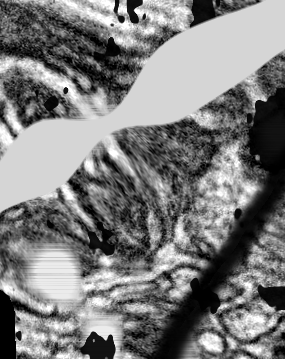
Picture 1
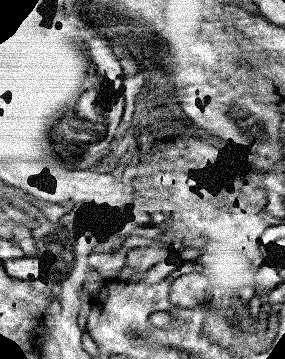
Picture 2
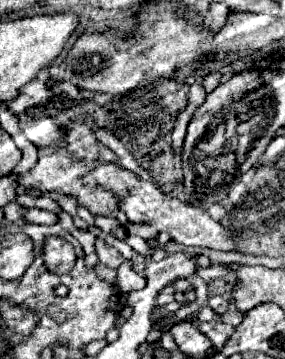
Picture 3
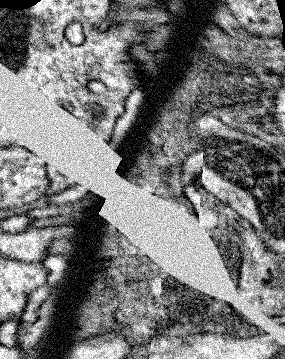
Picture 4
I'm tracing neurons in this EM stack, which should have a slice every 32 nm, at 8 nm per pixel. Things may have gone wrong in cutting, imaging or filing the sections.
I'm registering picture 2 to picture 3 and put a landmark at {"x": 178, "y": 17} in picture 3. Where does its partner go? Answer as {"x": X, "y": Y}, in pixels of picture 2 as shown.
{"x": 205, "y": 37}

